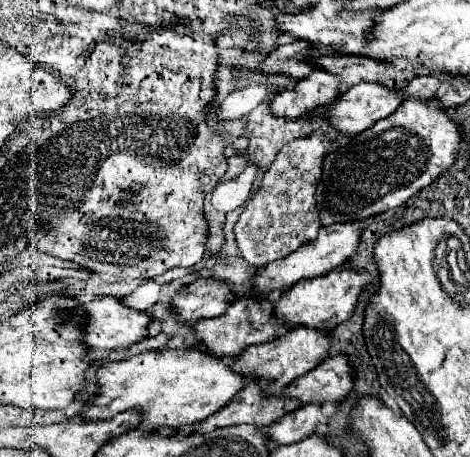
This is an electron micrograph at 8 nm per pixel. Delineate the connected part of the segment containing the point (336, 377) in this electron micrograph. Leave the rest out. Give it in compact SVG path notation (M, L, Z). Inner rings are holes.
M339 353L335 357L325 359L307 375L297 377L283 393L285 397L299 399L303 405L341 401L349 395L353 383L355 383L355 367L347 359L347 355Z

